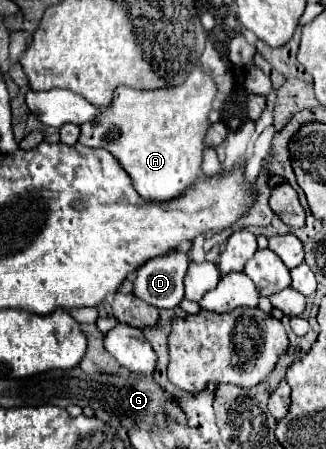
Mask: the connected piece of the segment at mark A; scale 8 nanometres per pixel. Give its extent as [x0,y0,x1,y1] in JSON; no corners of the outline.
[80,66,216,202]

